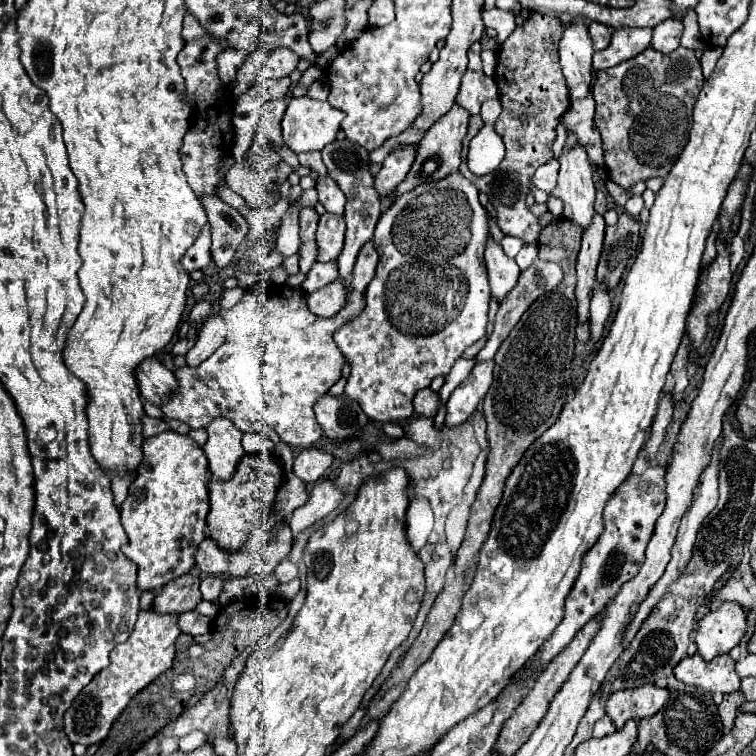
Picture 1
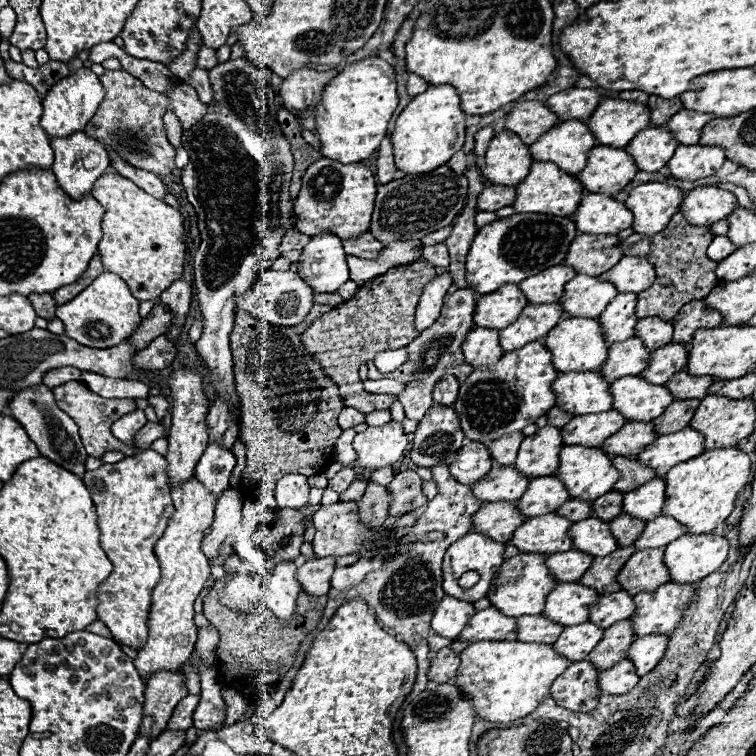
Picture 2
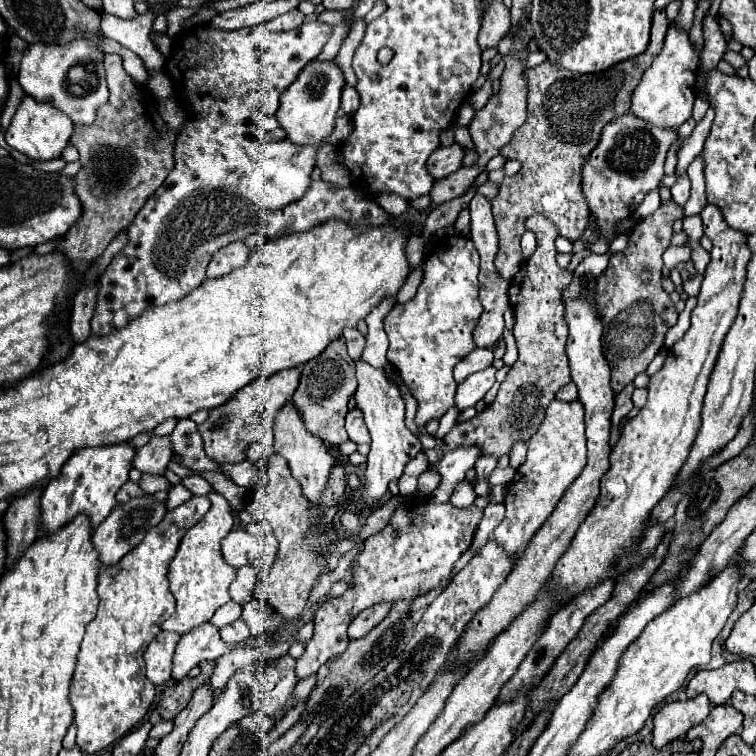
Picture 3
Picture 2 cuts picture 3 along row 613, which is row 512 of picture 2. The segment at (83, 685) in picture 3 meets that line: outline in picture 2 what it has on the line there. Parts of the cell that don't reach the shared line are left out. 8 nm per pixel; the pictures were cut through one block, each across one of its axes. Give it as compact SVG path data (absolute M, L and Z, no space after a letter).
M142 450L116 464L102 464L98 470L88 470L84 484L98 510L100 544L114 564L112 574L98 590L98 620L108 626L118 644L138 650L148 640L152 592L160 582L160 562L154 554L154 546L166 530L168 512L172 508L168 462L154 450Z

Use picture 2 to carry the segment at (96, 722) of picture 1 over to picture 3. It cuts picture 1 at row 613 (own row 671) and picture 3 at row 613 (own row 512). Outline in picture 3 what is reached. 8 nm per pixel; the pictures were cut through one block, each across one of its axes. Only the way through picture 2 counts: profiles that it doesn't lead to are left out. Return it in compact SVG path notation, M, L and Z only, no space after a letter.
M212 492L208 498L212 502L208 514L186 532L168 568L168 582L170 582L170 592L176 598L176 612L162 622L162 630L176 632L180 636L208 622L222 604L230 602L228 586L236 578L236 570L232 570L220 556L220 542L224 536L228 536L228 532L234 526L230 506L226 498L216 492Z

